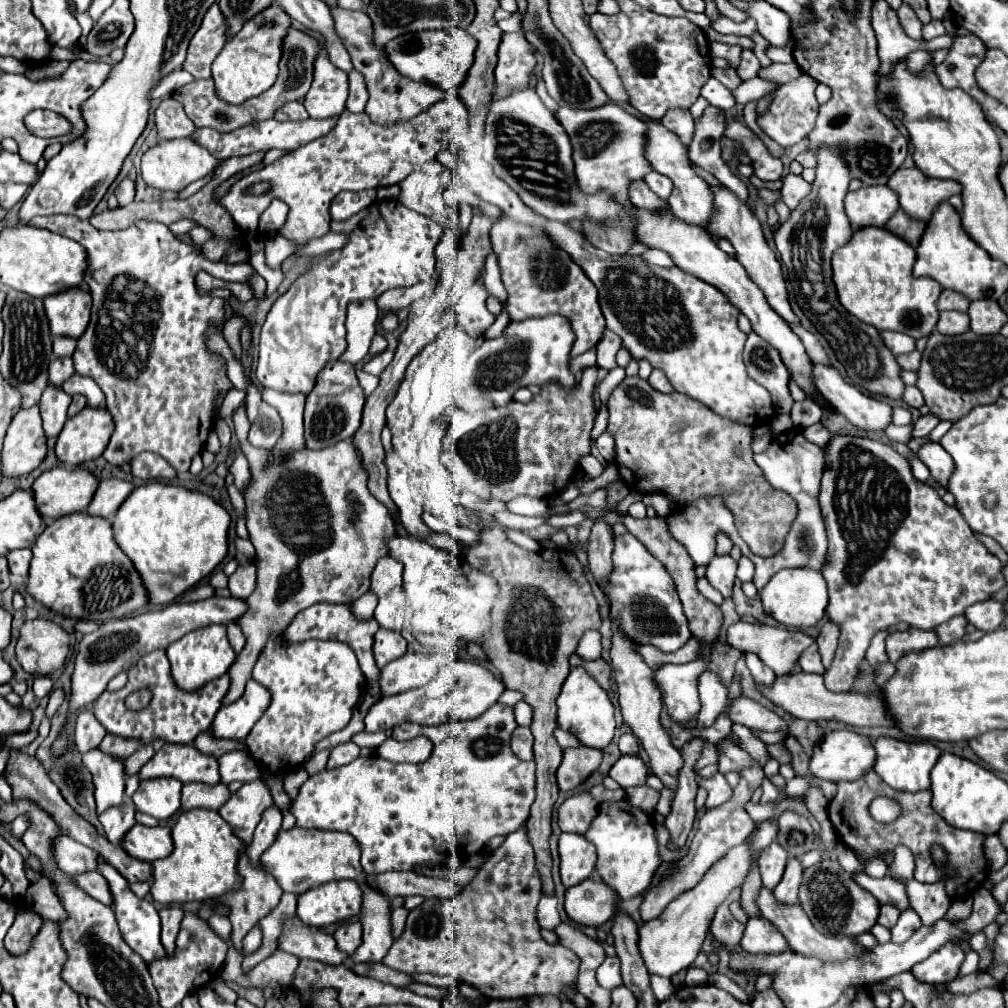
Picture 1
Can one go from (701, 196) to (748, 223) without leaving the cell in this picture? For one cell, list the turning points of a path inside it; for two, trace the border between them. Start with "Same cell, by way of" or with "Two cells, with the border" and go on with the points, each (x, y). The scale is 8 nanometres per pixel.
Two cells, with the border (710, 231), (711, 221), (714, 219), (715, 215), (714, 193), (711, 191), (711, 187)

